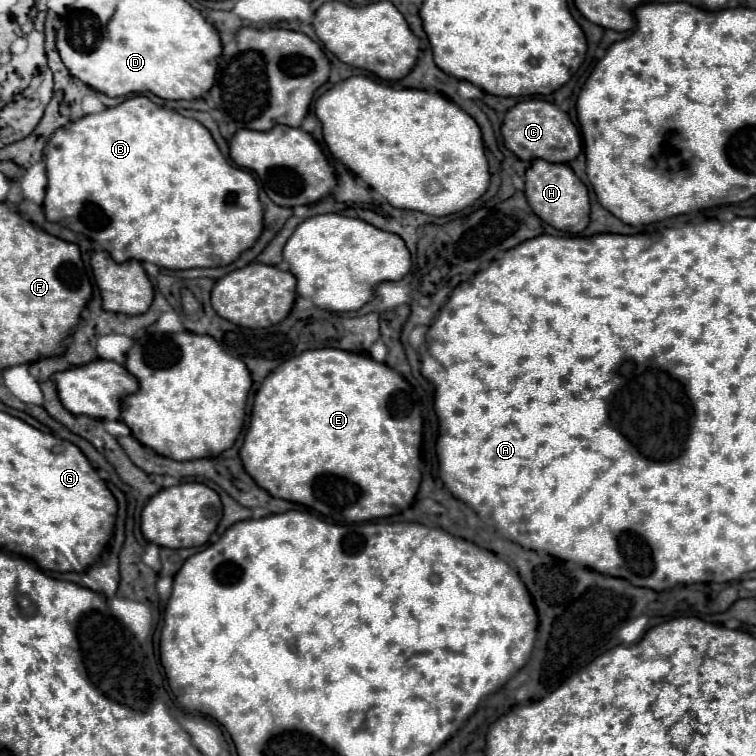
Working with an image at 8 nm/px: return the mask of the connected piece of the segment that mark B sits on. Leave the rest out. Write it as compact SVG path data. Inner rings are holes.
M136 95L126 99L124 103L116 107L108 107L100 113L86 115L82 119L76 119L68 123L66 127L60 127L48 141L48 153L44 157L46 173L48 173L48 187L46 187L46 199L44 199L44 213L48 221L60 223L72 231L78 231L86 235L88 239L96 241L102 249L106 249L114 261L122 263L128 259L154 263L164 269L194 269L194 267L224 267L236 261L244 251L248 251L256 239L262 233L264 227L264 211L262 203L258 199L258 183L252 177L250 171L244 171L240 167L234 167L226 161L226 157L220 153L218 145L214 143L210 131L200 125L196 119L188 119L176 111L166 111L162 107L156 107L148 97Z

